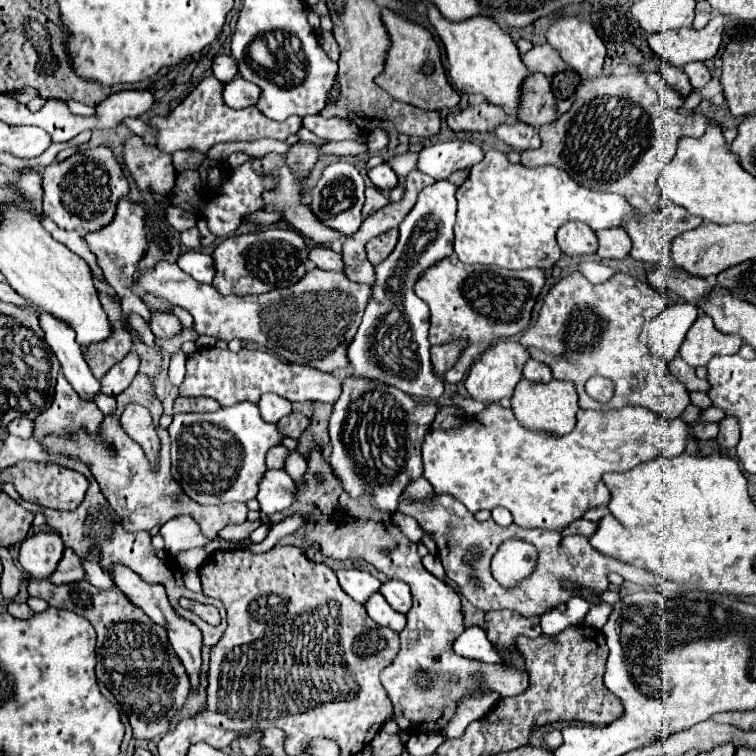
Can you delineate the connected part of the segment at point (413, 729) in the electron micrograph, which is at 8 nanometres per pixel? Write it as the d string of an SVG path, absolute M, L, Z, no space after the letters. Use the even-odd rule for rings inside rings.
M313 452L309 458L309 468L305 474L305 482L297 484L299 494L297 494L297 504L293 504L291 510L279 512L277 516L269 516L273 524L281 522L283 518L301 512L307 514L307 524L303 528L299 528L295 534L299 534L301 538L307 540L315 540L321 544L321 552L325 556L331 558L351 558L351 560L359 560L363 558L365 562L373 564L377 570L381 570L383 574L387 574L389 578L397 578L401 582L405 582L411 588L413 594L413 606L407 612L407 626L405 630L399 634L401 636L401 650L397 654L397 658L393 660L393 664L389 664L383 672L381 672L381 684L387 690L393 706L395 706L395 722L399 724L399 728L407 734L423 734L423 732L435 732L435 734L445 734L447 724L455 718L457 714L457 706L463 698L473 696L477 692L497 692L501 698L505 696L517 696L521 694L521 690L525 690L529 686L529 676L525 670L519 670L513 662L507 660L507 666L503 664L485 664L479 660L469 660L463 658L459 654L453 652L453 642L459 638L459 634L465 630L463 626L463 610L461 610L461 596L459 592L449 586L447 582L439 580L437 576L433 576L431 572L425 570L425 566L421 564L421 558L417 554L417 544L409 542L401 530L391 522L391 514L387 512L369 512L369 504L359 504L359 500L349 500L345 496L345 492L341 492L339 480L333 476L333 470L329 466L329 460L321 454L321 452ZM313 468L321 468L321 480L313 480ZM417 668L425 668L425 670L435 670L439 672L439 682L437 686L433 686L433 690L427 690L427 694L411 694L411 672ZM477 674L483 674L485 682L477 682Z

